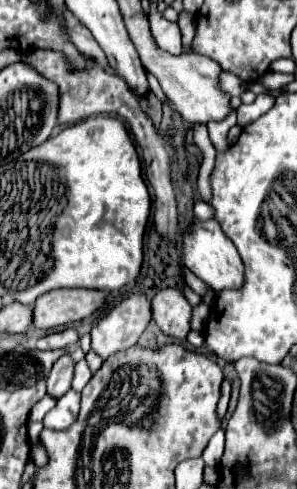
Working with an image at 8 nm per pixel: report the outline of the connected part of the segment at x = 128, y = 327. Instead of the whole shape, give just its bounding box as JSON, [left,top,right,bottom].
[91,294,151,360]

